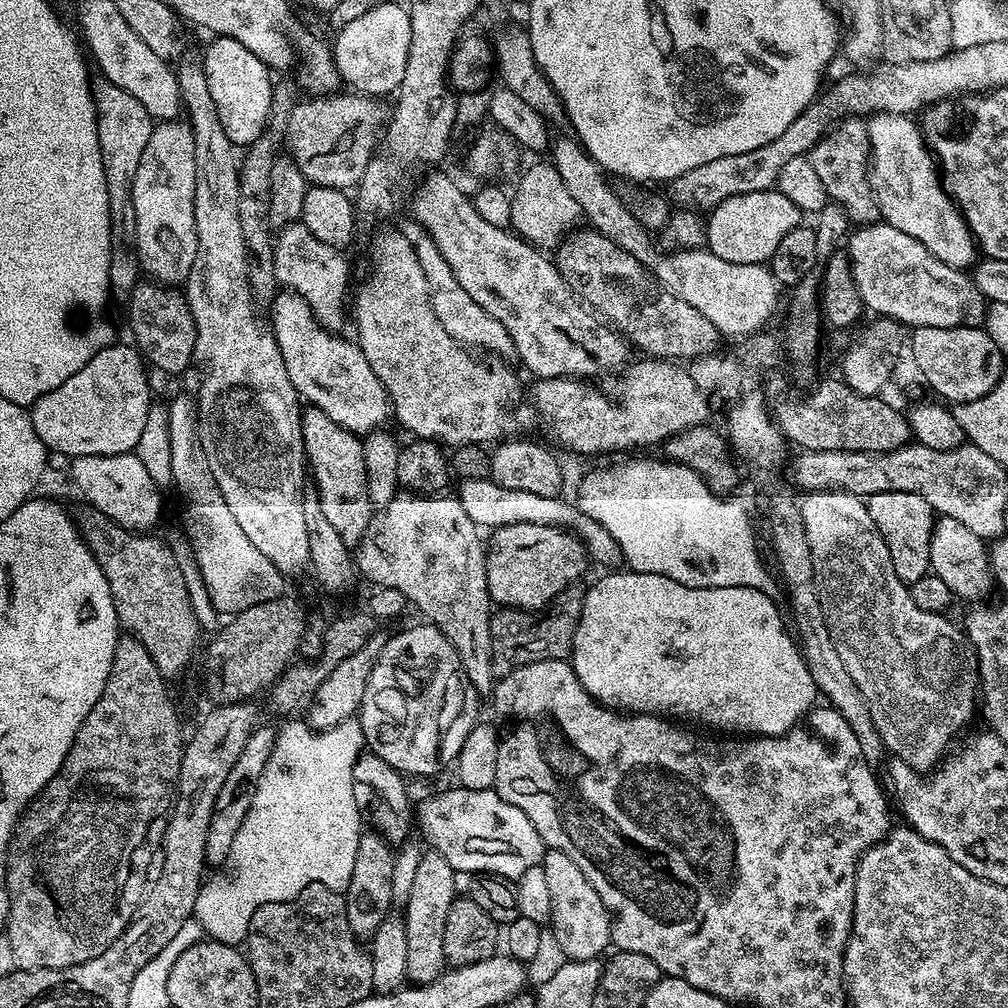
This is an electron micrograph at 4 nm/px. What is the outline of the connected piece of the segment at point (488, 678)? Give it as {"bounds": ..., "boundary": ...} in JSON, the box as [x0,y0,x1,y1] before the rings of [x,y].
{"bounds":[354,495,494,694],"boundary":[[[396,495],[375,513],[372,523],[368,525],[368,532],[358,545],[354,563],[359,575],[363,579],[365,576],[372,586],[402,590],[409,605],[417,608],[425,621],[435,624],[436,629],[454,646],[462,662],[462,670],[466,670],[466,678],[470,678],[477,693],[488,694],[494,687],[490,634],[494,605],[486,586],[486,540],[480,525],[470,518],[470,514],[466,514],[459,498],[448,495]]]}

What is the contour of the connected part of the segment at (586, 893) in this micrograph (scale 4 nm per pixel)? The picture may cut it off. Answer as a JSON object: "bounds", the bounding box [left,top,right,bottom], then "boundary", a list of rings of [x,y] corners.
{"bounds":[542,848,612,960],"boundary":[[[548,848],[544,853],[542,867],[546,874],[546,886],[550,889],[550,929],[557,946],[565,952],[563,955],[570,960],[603,957],[604,947],[609,947],[612,939],[612,917],[602,898],[598,898],[598,890],[590,886],[586,874],[578,870],[574,858],[570,858],[570,854],[562,854],[562,850]]]}

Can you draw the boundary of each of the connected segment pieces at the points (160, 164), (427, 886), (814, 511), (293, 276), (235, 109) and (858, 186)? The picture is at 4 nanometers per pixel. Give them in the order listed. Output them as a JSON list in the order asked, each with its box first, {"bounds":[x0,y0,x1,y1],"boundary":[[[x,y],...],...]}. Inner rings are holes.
[{"bounds":[134,119,198,286],"boundary":[[[183,119],[166,120],[157,123],[150,134],[150,142],[146,142],[146,151],[138,162],[138,170],[134,173],[134,215],[138,226],[138,255],[140,266],[148,272],[153,281],[165,286],[180,286],[190,274],[190,266],[194,266],[194,258],[198,254],[198,230],[194,218],[194,194],[196,193],[196,163],[194,162],[194,134],[191,124]]]},{"bounds":[402,850,458,985],"boundary":[[[428,850],[423,853],[415,871],[409,900],[402,907],[406,930],[406,976],[413,985],[434,982],[445,971],[442,933],[446,928],[446,914],[450,914],[450,906],[458,899],[456,880],[458,874],[440,852]]]},{"bounds":[800,490,980,773],"boundary":[[[812,490],[805,496],[808,497],[800,500],[802,522],[806,526],[806,542],[810,542],[810,558],[816,575],[816,591],[820,594],[820,605],[824,611],[826,630],[830,630],[830,642],[834,642],[834,650],[838,650],[842,663],[846,665],[846,670],[850,670],[850,678],[854,678],[854,686],[858,686],[858,690],[862,690],[872,715],[872,721],[885,749],[895,759],[906,762],[906,766],[910,766],[915,772],[931,773],[949,755],[950,749],[953,747],[953,745],[951,746],[952,739],[971,722],[976,710],[978,712],[980,676],[977,672],[976,653],[965,633],[959,627],[956,629],[947,620],[949,618],[947,615],[921,610],[915,604],[911,587],[904,584],[902,578],[898,578],[898,574],[894,570],[894,562],[890,558],[890,550],[886,546],[878,526],[874,526],[874,518],[870,518],[870,510],[861,497],[843,490]]]},{"bounds":[274,222,348,330],"boundary":[[[303,222],[283,225],[274,240],[277,285],[306,298],[316,321],[329,330],[340,330],[344,324],[344,295],[348,292],[348,264],[344,256],[341,249],[326,246],[322,238],[310,234]]]},{"bounds":[202,36,273,146],"boundary":[[[216,36],[213,44],[202,55],[206,83],[214,98],[218,118],[222,118],[222,130],[230,137],[230,142],[247,146],[256,141],[268,126],[272,113],[273,73],[242,42],[229,36]]]},{"bounds":[807,118,880,226],"boundary":[[[844,118],[833,123],[807,155],[810,166],[814,166],[814,171],[822,181],[822,186],[826,186],[829,201],[843,206],[849,221],[860,226],[874,224],[880,220],[880,210],[872,193],[870,179],[871,155],[868,126],[860,118]]]}]

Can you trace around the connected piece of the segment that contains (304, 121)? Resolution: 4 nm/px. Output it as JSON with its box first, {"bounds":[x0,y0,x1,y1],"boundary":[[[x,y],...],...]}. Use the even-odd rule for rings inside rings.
{"bounds":[284,90,390,190],"boundary":[[[346,90],[342,96],[338,95],[316,94],[308,98],[312,100],[301,99],[284,127],[284,144],[287,155],[291,156],[292,161],[302,170],[309,185],[352,190],[359,185],[362,174],[366,174],[366,166],[372,161],[381,143],[390,112],[386,104],[384,108],[385,101],[375,95],[357,94],[352,90]]]}

